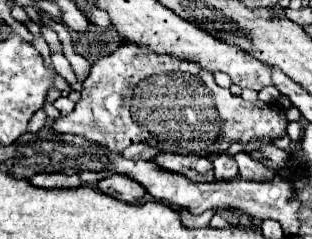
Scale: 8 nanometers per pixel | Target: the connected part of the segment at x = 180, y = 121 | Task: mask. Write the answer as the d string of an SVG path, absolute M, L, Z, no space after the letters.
M121 44L117 52L113 54L105 54L101 56L93 66L91 66L91 72L83 84L83 90L81 90L81 100L77 102L75 110L65 116L65 118L57 118L51 128L55 132L61 132L61 134L79 134L79 136L85 136L87 140L93 140L97 144L105 144L107 148L113 148L117 152L125 150L127 146L131 144L137 144L137 142L145 142L149 146L155 146L159 148L161 152L177 152L177 148L181 148L183 152L187 154L197 154L197 156L215 156L215 154L223 154L227 152L227 148L233 144L233 142L239 142L239 144L247 144L247 142L253 142L261 136L269 136L271 140L279 138L285 134L285 128L287 128L287 120L285 120L285 112L281 108L275 108L273 104L265 104L261 100L257 102L245 102L241 96L233 96L227 88L221 88L215 84L215 78L211 72L205 72L201 68L197 68L197 64L189 64L189 60L175 60L173 56L157 56L153 52L145 52L145 48L137 46L137 44Z

